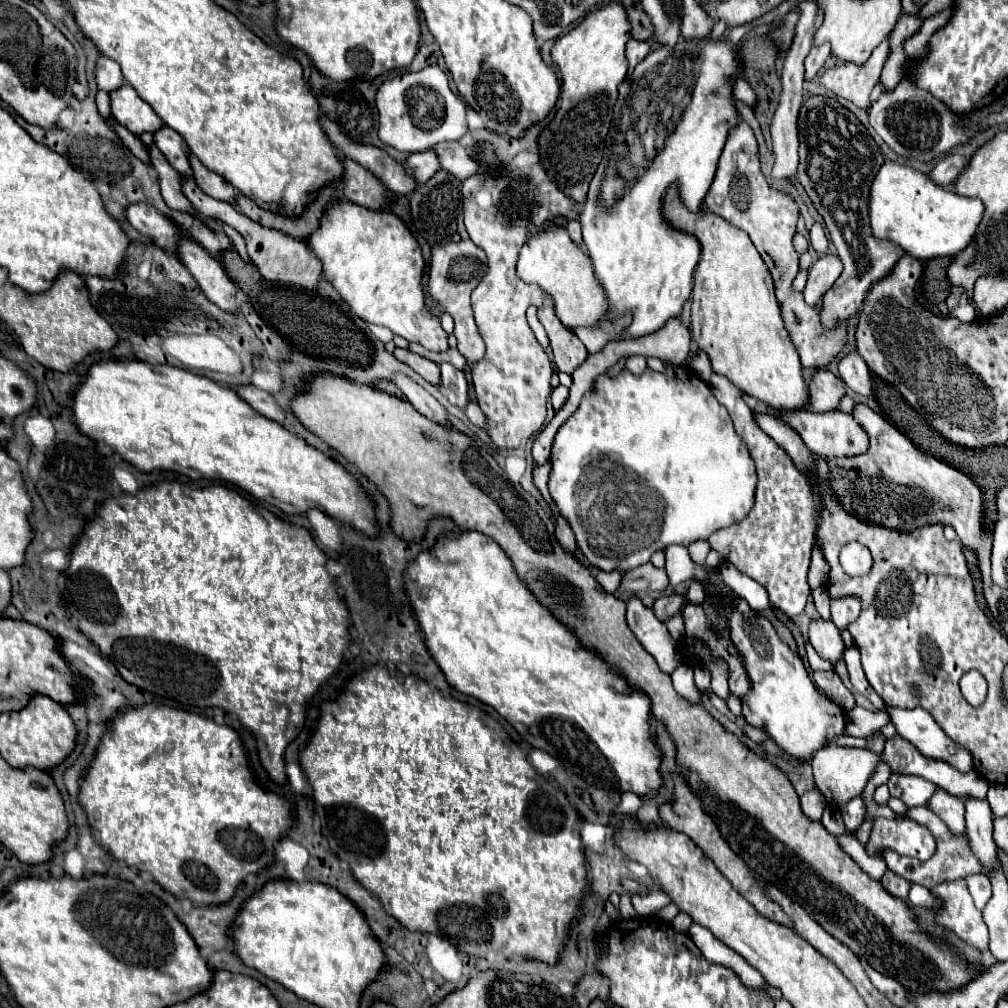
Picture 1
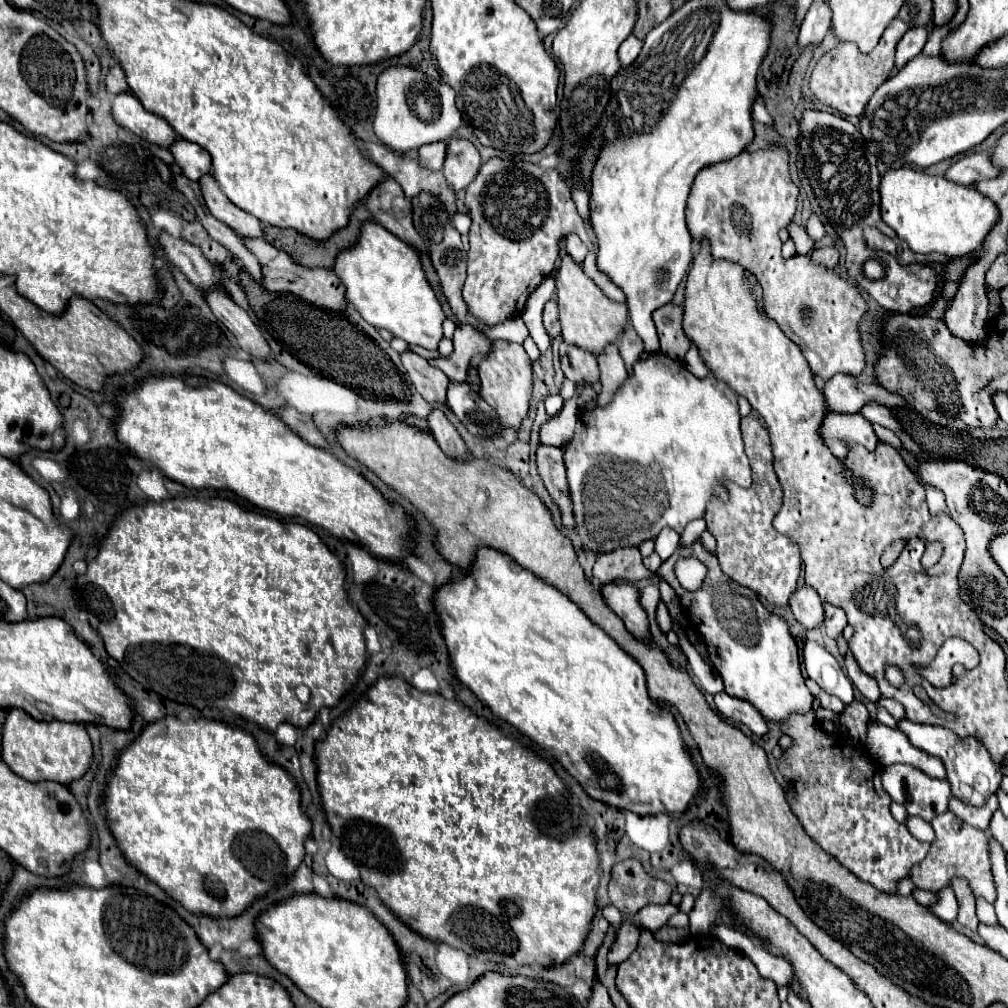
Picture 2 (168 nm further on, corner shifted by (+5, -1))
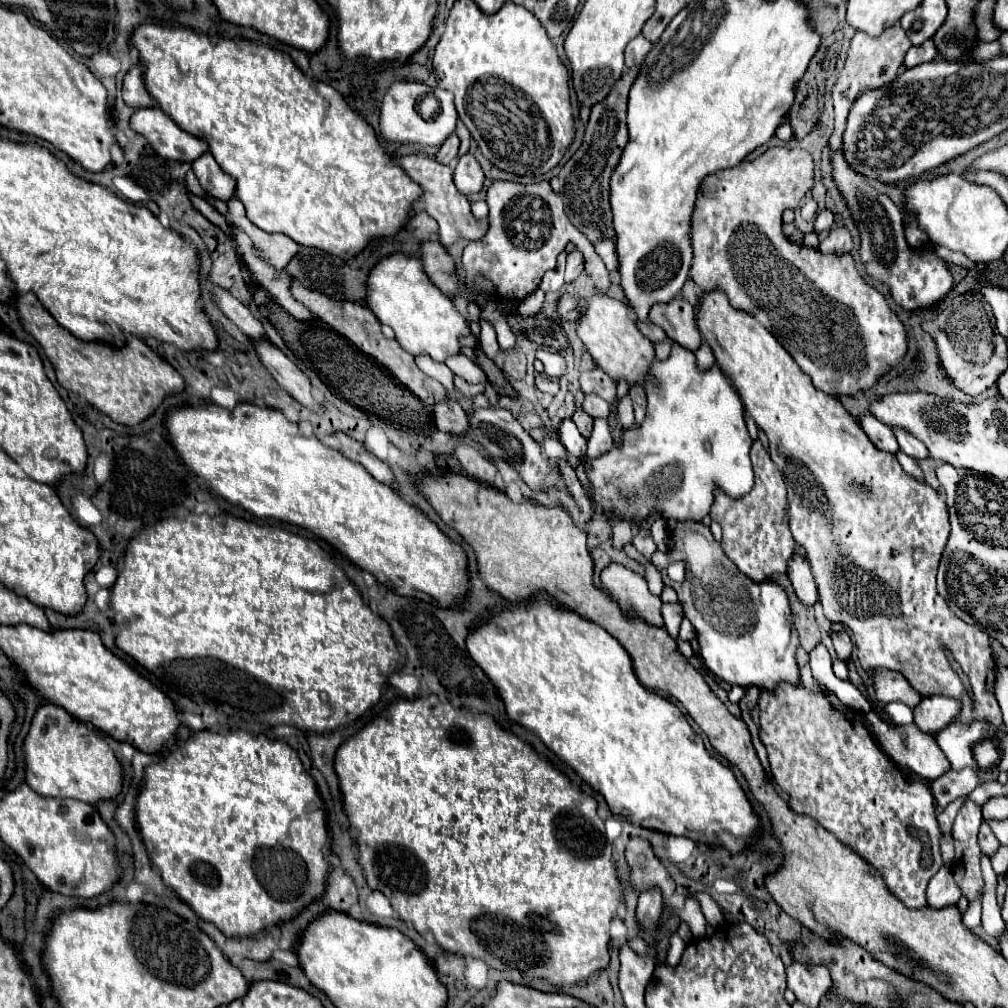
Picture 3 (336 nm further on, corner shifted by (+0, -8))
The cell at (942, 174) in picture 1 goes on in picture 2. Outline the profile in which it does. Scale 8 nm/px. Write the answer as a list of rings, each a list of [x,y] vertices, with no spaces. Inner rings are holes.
[[[975,152],[975,154],[963,156],[955,160],[945,172],[947,180],[961,184],[961,186],[971,186],[977,180],[985,180],[993,176],[997,176],[997,168],[991,164],[989,152]]]

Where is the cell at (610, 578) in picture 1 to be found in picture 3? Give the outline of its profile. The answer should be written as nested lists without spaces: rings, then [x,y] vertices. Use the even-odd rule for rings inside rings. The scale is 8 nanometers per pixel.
[[[612,515],[610,525],[612,525],[612,535],[614,535],[614,545],[616,545],[616,549],[622,549],[624,543],[630,543],[630,541],[632,541],[630,521],[620,519],[618,515]]]

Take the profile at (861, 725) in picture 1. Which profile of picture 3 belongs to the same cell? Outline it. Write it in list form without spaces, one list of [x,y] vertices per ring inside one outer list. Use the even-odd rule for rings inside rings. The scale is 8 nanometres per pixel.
[[[942,695],[924,697],[922,703],[914,709],[914,723],[924,731],[936,733],[948,727],[956,719],[960,709],[962,703],[958,699],[950,699]]]

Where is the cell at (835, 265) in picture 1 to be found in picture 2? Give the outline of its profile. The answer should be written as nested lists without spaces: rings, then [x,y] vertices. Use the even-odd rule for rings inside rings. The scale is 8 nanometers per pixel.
[[[833,246],[827,248],[815,248],[811,254],[811,260],[819,266],[823,266],[825,270],[835,270],[835,266],[839,264],[839,250]]]

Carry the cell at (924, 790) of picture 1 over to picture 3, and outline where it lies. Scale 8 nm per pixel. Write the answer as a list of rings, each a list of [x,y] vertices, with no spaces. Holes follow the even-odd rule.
[[[948,769],[948,773],[932,781],[932,795],[940,807],[946,807],[954,799],[970,795],[978,785],[982,785],[982,781],[978,779],[974,769]]]

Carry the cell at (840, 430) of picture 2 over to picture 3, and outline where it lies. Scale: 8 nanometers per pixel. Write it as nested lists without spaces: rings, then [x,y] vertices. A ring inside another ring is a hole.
[[[866,415],[860,419],[860,425],[862,429],[866,431],[866,435],[870,437],[870,441],[882,449],[882,451],[888,451],[888,453],[898,453],[898,441],[896,441],[896,435],[894,431],[884,425],[882,421],[878,421],[874,415]]]

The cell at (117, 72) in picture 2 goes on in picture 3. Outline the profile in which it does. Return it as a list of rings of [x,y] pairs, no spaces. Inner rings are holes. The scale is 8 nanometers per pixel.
[[[134,65],[126,77],[124,77],[124,87],[122,87],[122,95],[124,95],[124,101],[126,105],[134,107],[134,109],[140,109],[140,107],[156,107],[158,103],[150,97],[150,93],[146,91],[146,85],[144,85],[144,69],[142,65]]]

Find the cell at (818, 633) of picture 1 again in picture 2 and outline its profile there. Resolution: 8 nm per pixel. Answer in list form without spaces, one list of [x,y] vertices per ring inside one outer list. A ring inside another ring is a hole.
[[[805,586],[797,590],[797,596],[793,596],[791,610],[793,610],[797,622],[801,622],[807,630],[821,628],[821,624],[825,620],[825,610],[823,610],[823,604],[821,604],[817,592],[813,592],[811,588],[805,588]]]

